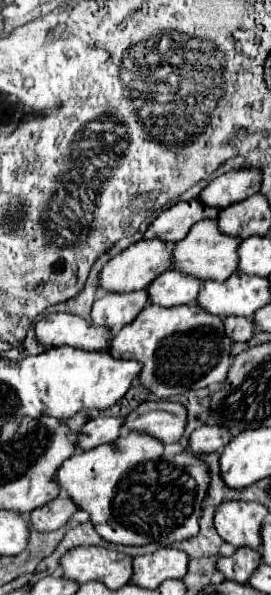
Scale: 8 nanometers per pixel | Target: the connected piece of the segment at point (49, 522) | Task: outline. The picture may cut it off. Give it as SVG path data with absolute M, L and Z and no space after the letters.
M55 498L47 502L41 508L35 508L29 516L31 530L37 532L49 532L65 526L65 522L71 518L71 514L77 512L77 506L69 498Z

